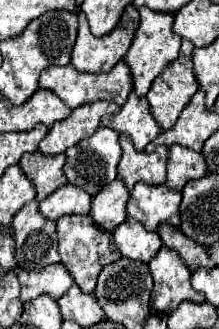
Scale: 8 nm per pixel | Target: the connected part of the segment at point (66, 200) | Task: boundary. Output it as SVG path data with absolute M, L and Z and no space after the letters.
M66 183L64 187L48 195L44 201L40 201L40 211L46 219L56 221L62 215L72 215L72 213L88 215L90 203L92 203L92 197L82 187Z

